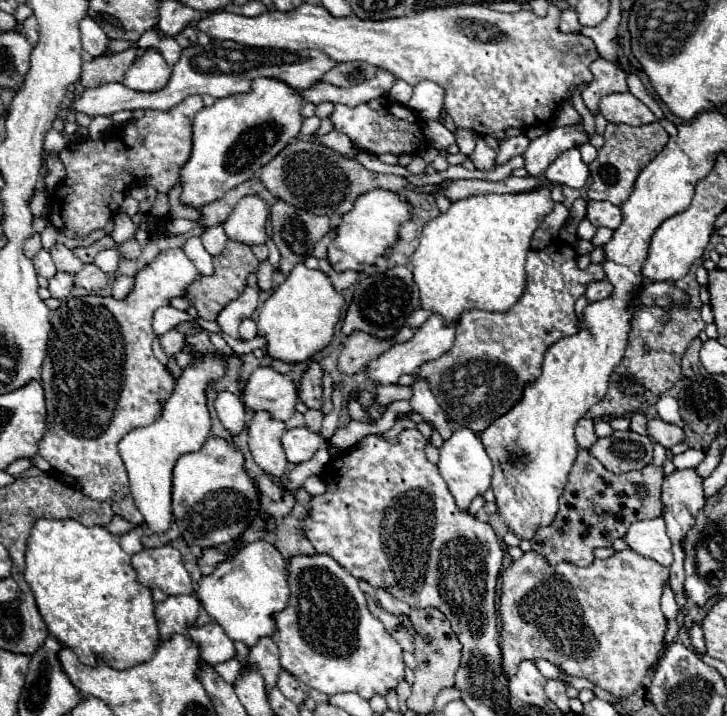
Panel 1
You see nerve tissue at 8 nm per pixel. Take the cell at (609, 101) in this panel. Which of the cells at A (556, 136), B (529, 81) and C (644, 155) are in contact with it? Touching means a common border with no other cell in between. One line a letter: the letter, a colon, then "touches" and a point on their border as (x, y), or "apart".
A: apart
B: apart
C: touches (632, 125)

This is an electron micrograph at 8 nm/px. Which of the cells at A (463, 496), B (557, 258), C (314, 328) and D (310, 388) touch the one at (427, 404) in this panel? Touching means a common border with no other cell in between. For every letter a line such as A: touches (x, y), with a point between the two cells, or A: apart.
A: touches (450, 434)
B: touches (433, 395)
C: apart
D: apart

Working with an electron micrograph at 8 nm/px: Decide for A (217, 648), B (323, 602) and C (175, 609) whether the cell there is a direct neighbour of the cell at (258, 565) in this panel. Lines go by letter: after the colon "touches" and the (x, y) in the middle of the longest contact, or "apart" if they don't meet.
A: touches (222, 629)
B: touches (287, 599)
C: touches (198, 601)

